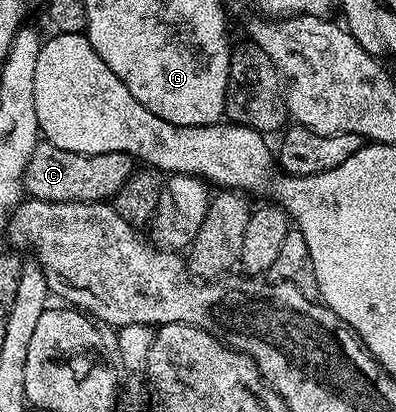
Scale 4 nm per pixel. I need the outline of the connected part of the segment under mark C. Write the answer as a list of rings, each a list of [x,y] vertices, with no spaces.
[[[41,143],[36,146],[36,150],[30,155],[30,161],[26,163],[26,171],[22,178],[22,189],[29,198],[38,201],[103,201],[107,202],[109,199],[115,198],[116,192],[125,185],[134,172],[133,158],[127,157],[124,153],[75,153],[74,151],[62,151],[62,147],[54,147],[47,143]]]

